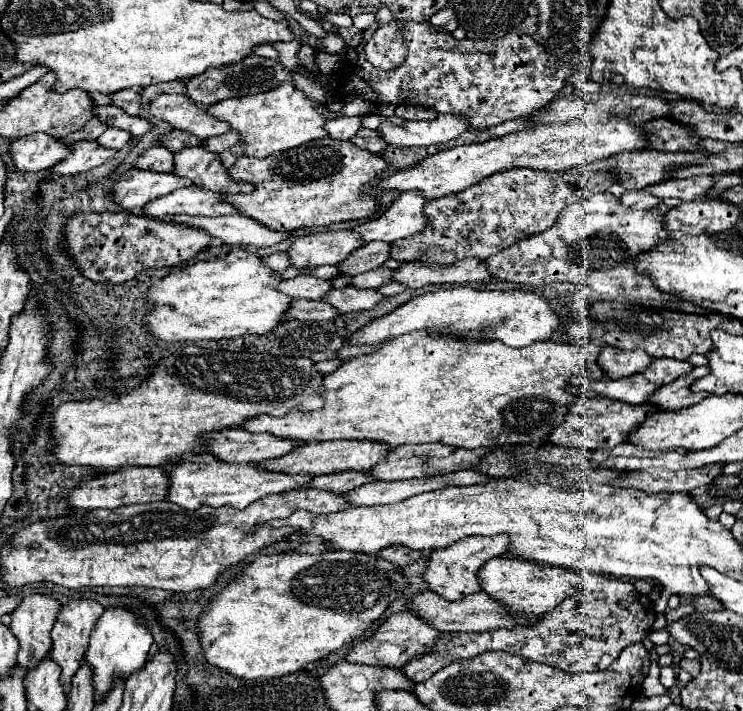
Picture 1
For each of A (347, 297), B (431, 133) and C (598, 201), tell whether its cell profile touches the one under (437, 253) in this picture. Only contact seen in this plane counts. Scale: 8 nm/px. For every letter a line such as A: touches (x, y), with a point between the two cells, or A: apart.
A: apart
B: apart
C: touches (549, 227)

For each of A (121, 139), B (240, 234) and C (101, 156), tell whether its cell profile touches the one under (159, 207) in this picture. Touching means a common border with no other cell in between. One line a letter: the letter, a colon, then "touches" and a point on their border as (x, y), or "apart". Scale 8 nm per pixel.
A: apart
B: touches (205, 216)
C: apart

